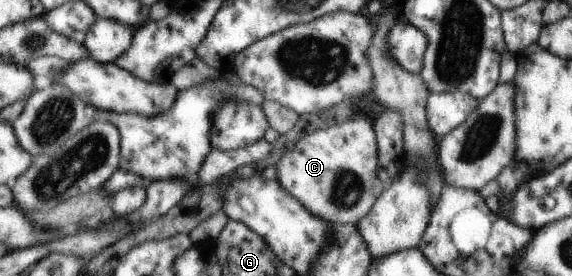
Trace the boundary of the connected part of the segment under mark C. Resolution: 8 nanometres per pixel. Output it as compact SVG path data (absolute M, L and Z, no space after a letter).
M350 118L342 124L303 135L274 165L275 180L310 214L328 223L356 225L384 190L376 178L376 164L376 142L370 122Z

